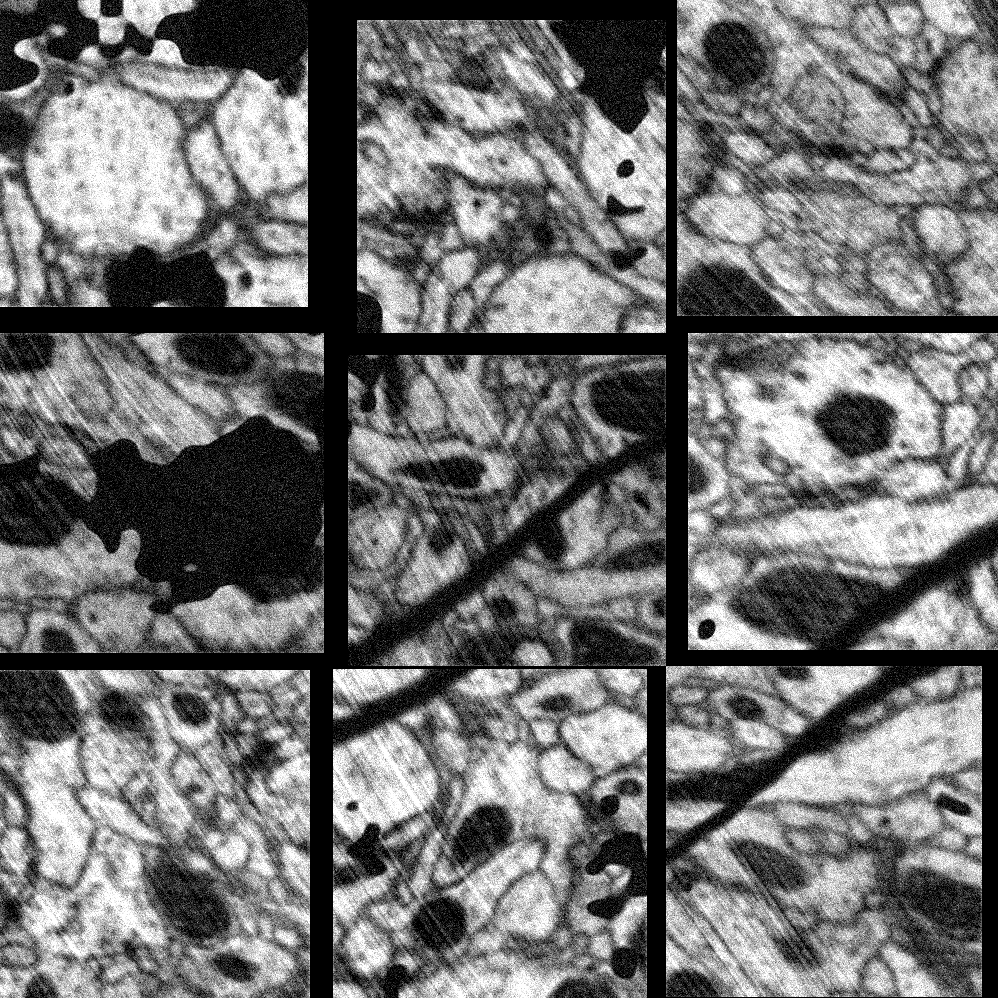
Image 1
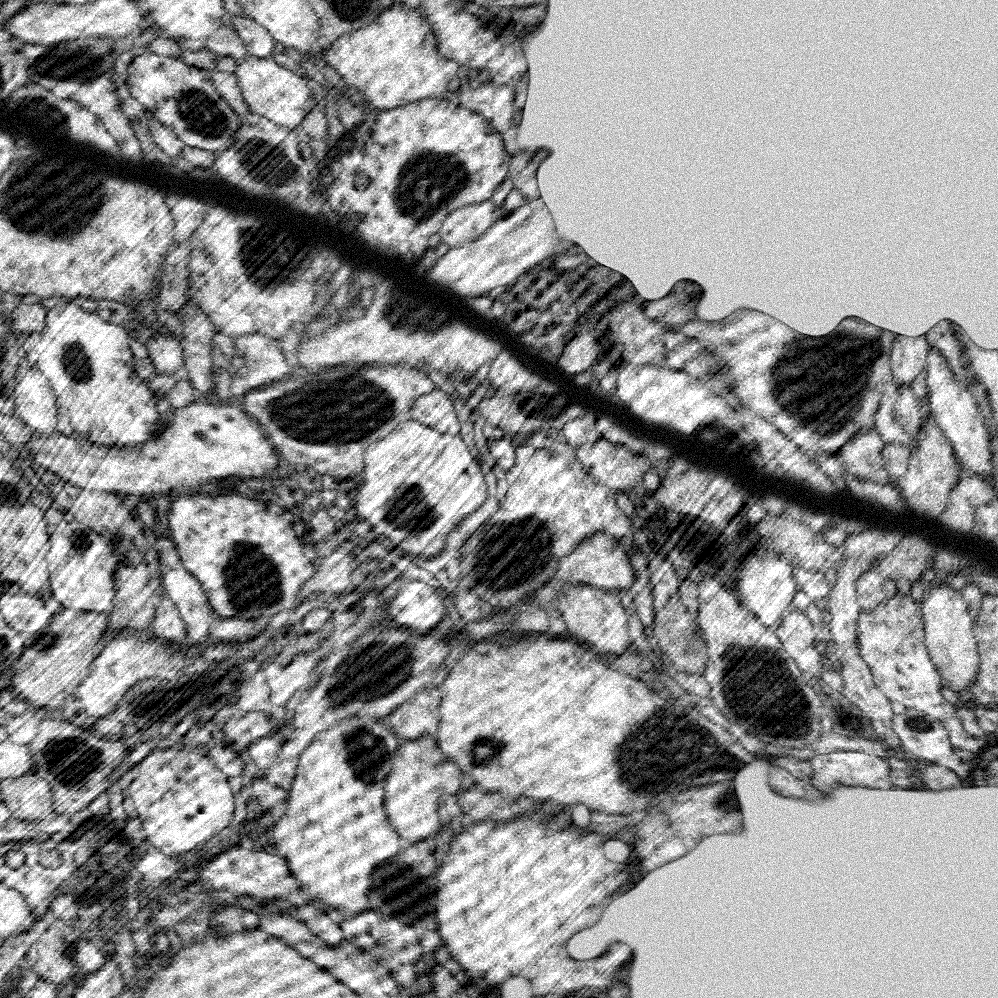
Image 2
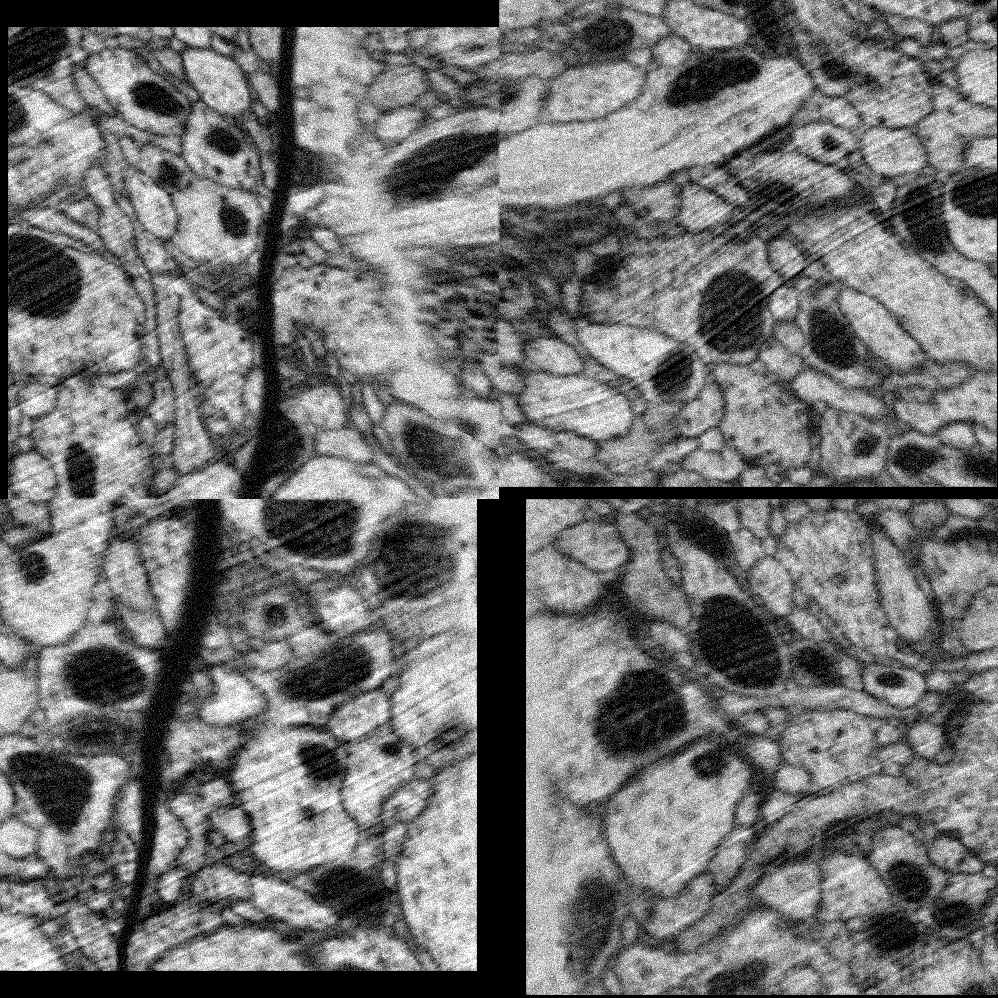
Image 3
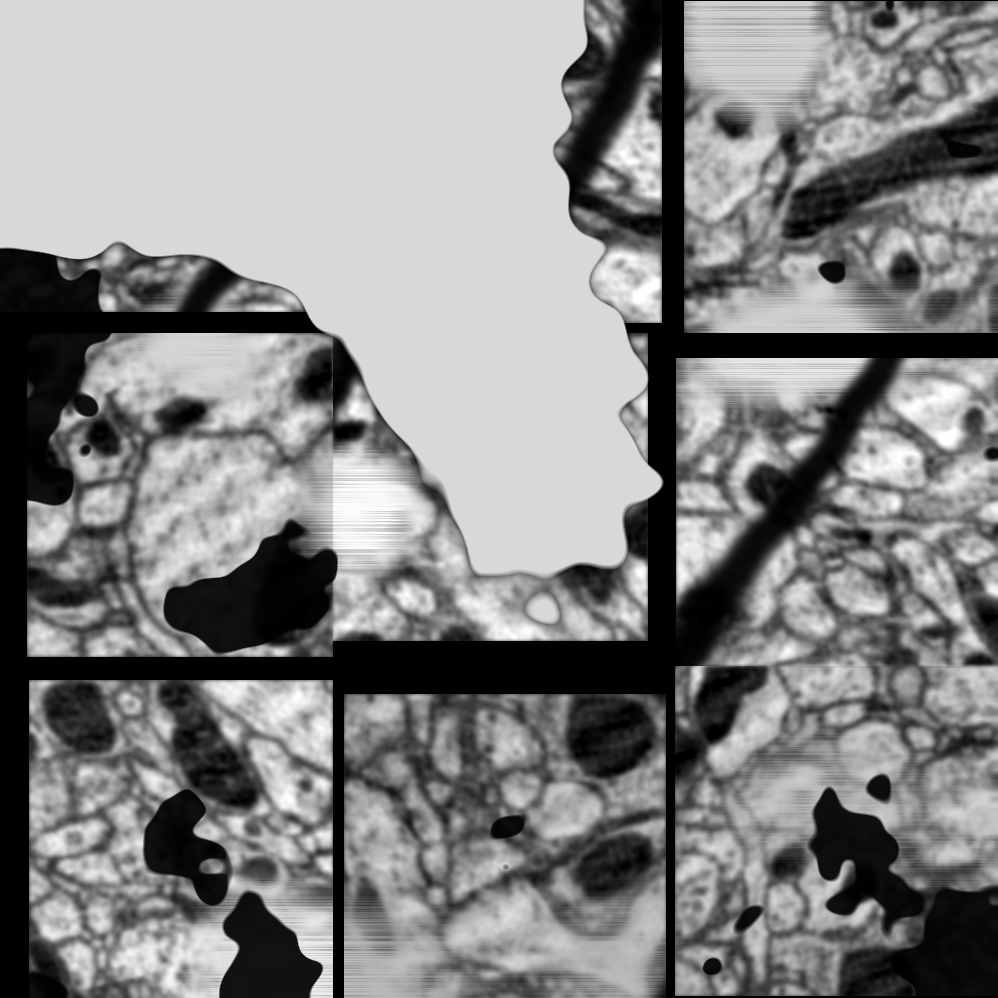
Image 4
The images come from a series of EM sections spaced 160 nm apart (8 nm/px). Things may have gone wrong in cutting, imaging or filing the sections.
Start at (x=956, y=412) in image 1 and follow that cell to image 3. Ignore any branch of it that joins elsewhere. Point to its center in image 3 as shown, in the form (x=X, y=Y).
(x=400, y=122)

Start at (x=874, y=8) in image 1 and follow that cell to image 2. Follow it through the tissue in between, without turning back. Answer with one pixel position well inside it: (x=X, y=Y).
(x=862, y=459)

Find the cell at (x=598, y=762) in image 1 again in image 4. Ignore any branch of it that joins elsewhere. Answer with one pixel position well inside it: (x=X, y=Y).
(x=886, y=457)

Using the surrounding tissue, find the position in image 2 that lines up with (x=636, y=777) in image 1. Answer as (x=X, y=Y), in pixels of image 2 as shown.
(x=686, y=483)

